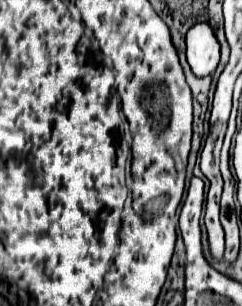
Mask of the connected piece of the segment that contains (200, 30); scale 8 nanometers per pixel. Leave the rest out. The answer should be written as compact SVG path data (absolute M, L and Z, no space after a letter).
M196 23L186 33L186 57L196 77L214 73L220 61L220 45L208 23Z

